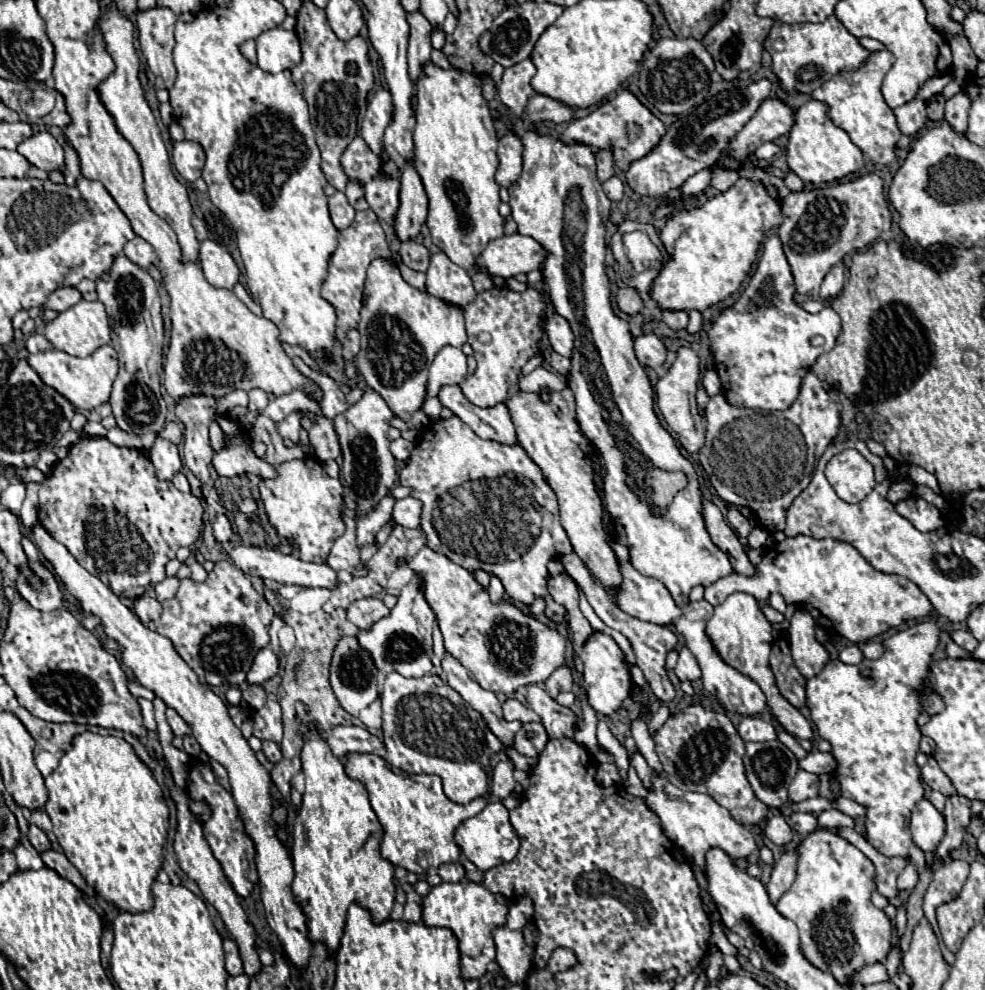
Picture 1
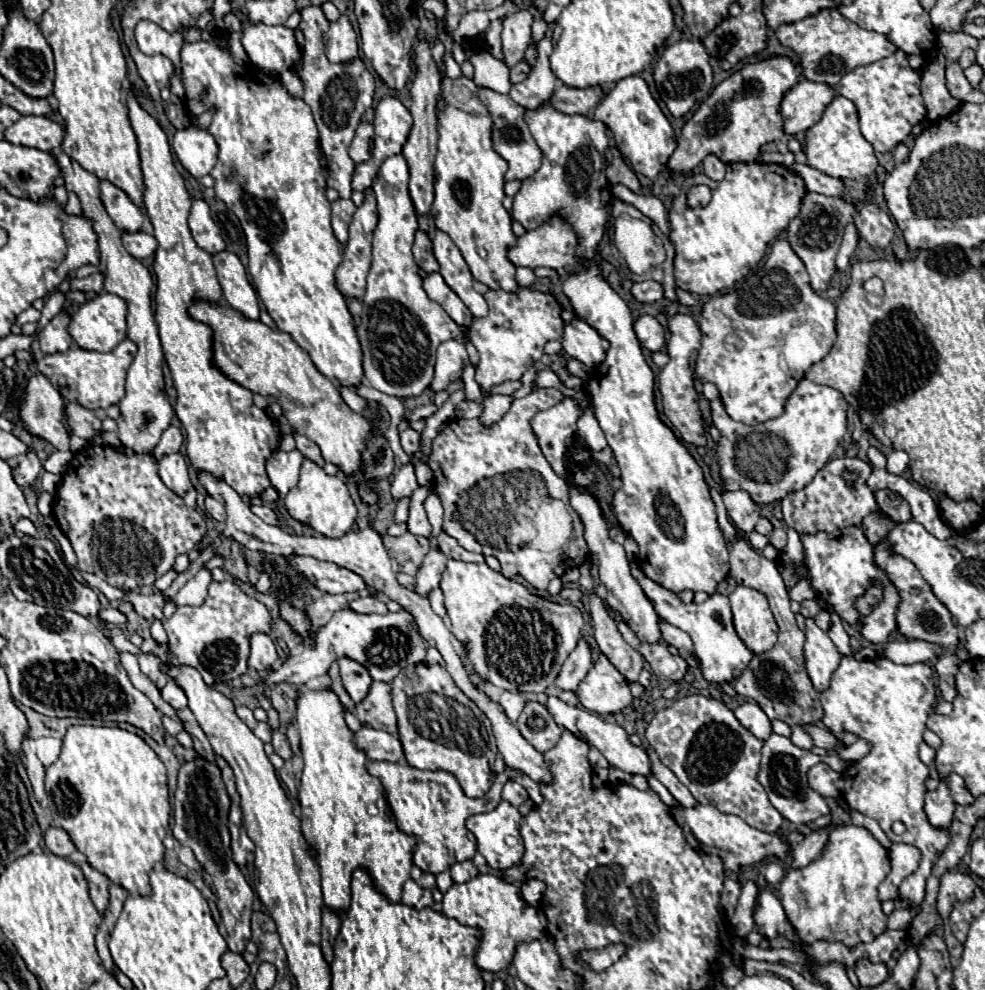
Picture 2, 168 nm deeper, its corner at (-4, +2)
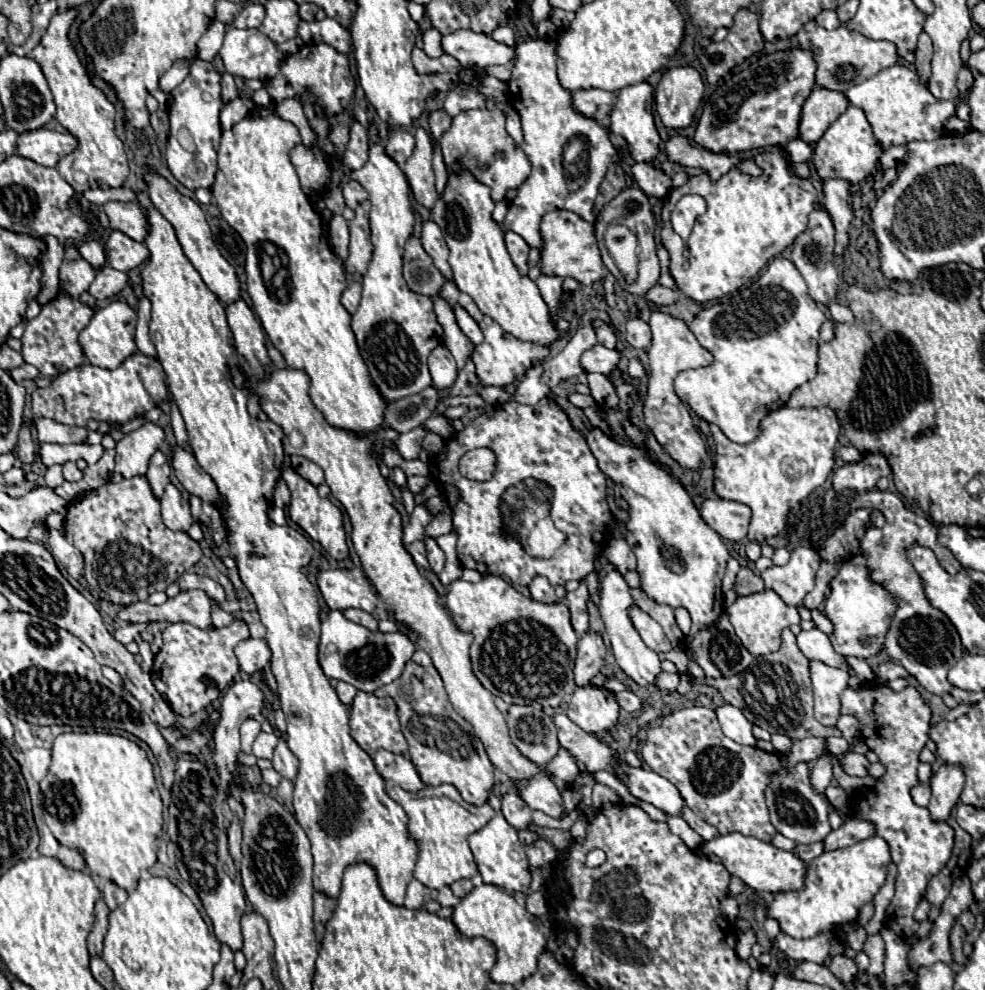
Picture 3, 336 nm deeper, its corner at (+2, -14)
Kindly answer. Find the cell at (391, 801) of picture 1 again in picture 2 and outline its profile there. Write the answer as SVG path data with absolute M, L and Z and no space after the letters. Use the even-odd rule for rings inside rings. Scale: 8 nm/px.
M369 762L369 774L377 776L387 792L387 802L395 814L399 830L419 838L413 862L423 872L439 874L449 870L455 862L471 860L477 852L477 840L467 830L465 820L479 812L491 812L501 802L501 790L507 778L497 776L491 790L483 798L467 798L453 774L445 770L419 770L407 762Z

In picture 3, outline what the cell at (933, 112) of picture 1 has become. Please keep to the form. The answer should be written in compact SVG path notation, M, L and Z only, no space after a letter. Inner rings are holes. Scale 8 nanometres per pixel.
M923 32L919 36L919 44L915 50L915 70L917 70L921 84L927 84L927 80L931 76L931 58L933 58L933 44L931 44L929 36Z

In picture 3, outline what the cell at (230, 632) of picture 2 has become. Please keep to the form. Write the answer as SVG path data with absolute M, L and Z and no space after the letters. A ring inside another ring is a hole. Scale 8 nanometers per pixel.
M233 620L225 628L201 630L193 624L167 624L163 630L163 646L155 656L151 678L159 694L167 696L171 710L179 716L195 714L217 700L239 674L239 662L233 648L249 638L243 620Z

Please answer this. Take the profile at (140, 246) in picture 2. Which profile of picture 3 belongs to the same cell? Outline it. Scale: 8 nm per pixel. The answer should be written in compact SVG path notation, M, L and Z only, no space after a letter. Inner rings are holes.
M121 232L109 234L105 250L107 250L107 262L121 272L129 272L149 258L149 250L145 244L139 244Z

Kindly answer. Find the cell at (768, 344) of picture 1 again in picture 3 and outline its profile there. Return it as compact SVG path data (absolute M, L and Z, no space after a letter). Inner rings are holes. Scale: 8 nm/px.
M775 256L761 278L755 280L749 290L751 294L739 294L739 298L735 300L733 296L723 298L717 304L703 308L695 316L689 328L699 344L713 354L713 364L679 372L675 380L677 396L687 402L697 416L705 418L711 424L717 424L721 432L737 444L753 442L761 432L761 420L769 412L783 408L789 402L791 392L817 374L819 332L827 320L825 312L821 312L817 304L809 300L803 276L797 272L797 268L793 268L793 262L783 256Z

